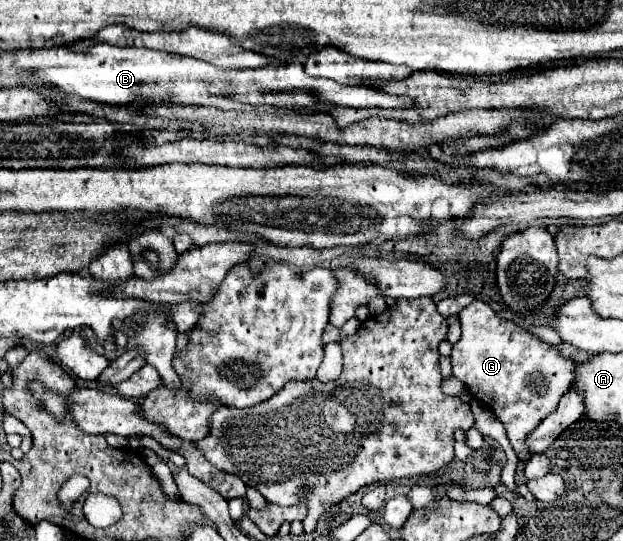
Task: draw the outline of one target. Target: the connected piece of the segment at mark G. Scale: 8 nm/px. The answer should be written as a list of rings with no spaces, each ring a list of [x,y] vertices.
[[[472,301],[458,317],[462,323],[462,337],[454,343],[450,353],[454,375],[484,407],[492,409],[502,421],[514,451],[526,461],[528,449],[524,439],[540,419],[556,409],[560,397],[568,391],[574,379],[574,361],[562,357],[552,345],[540,341],[514,321],[498,317],[490,305],[482,301]]]

